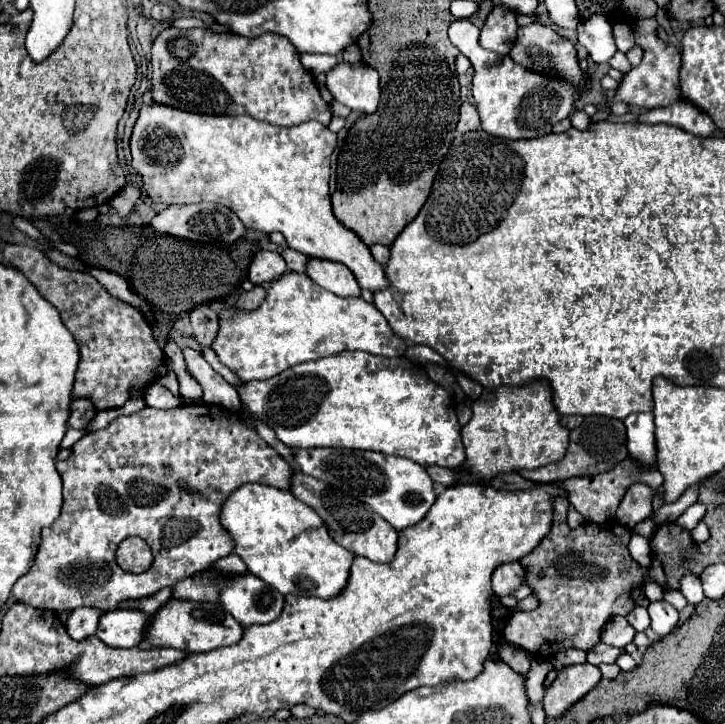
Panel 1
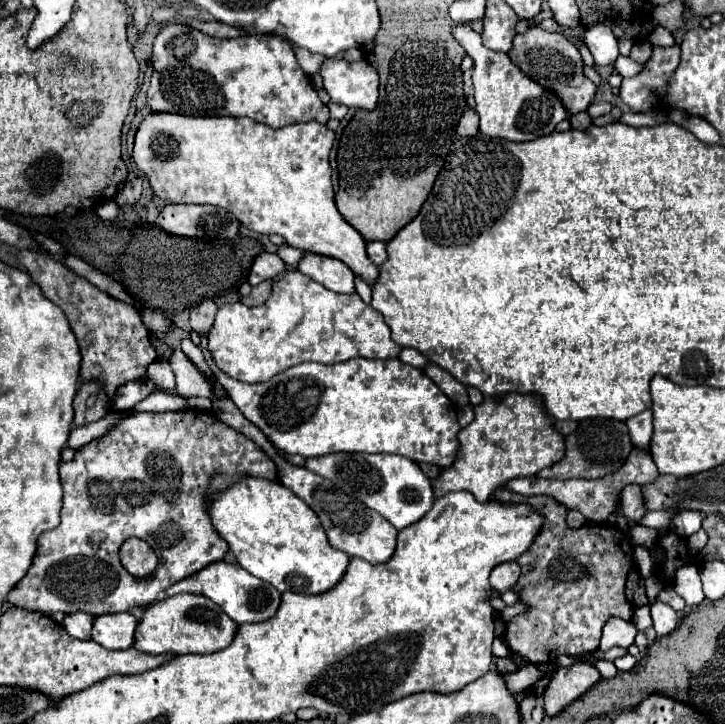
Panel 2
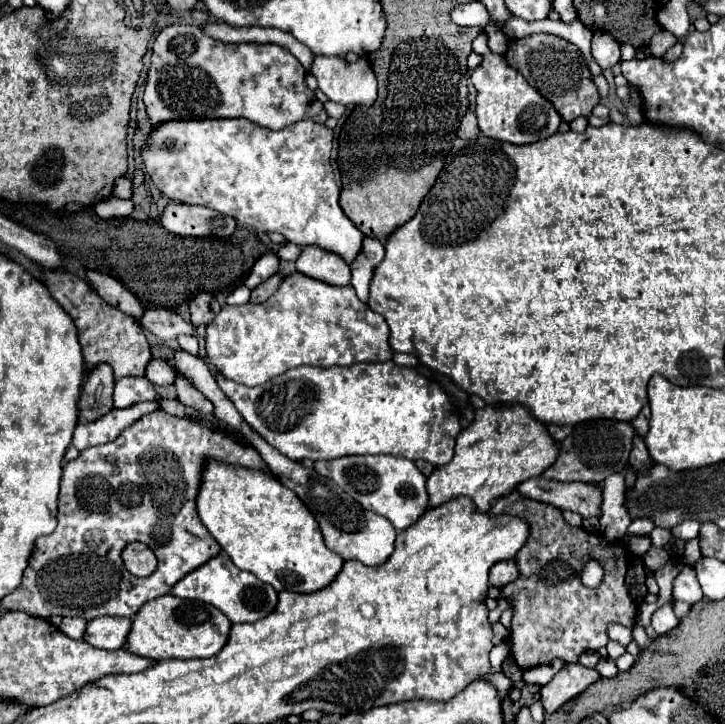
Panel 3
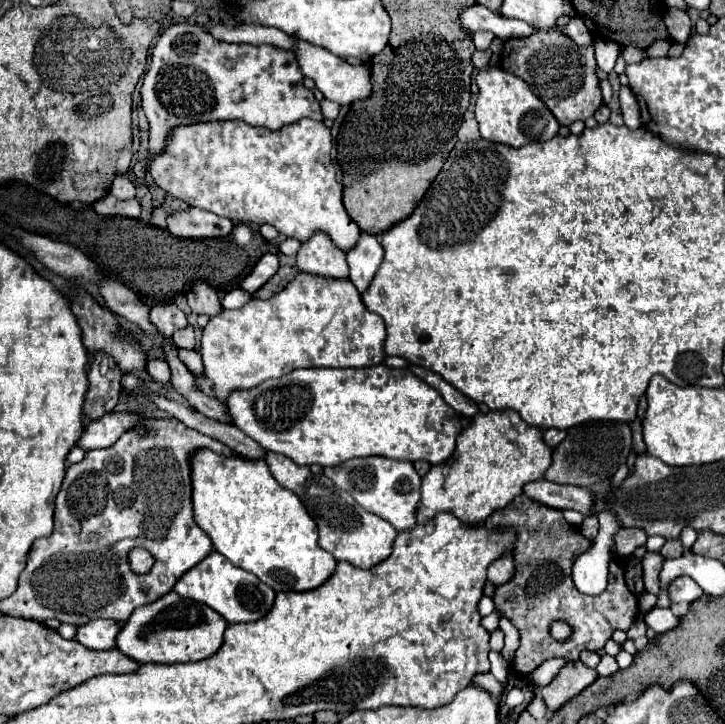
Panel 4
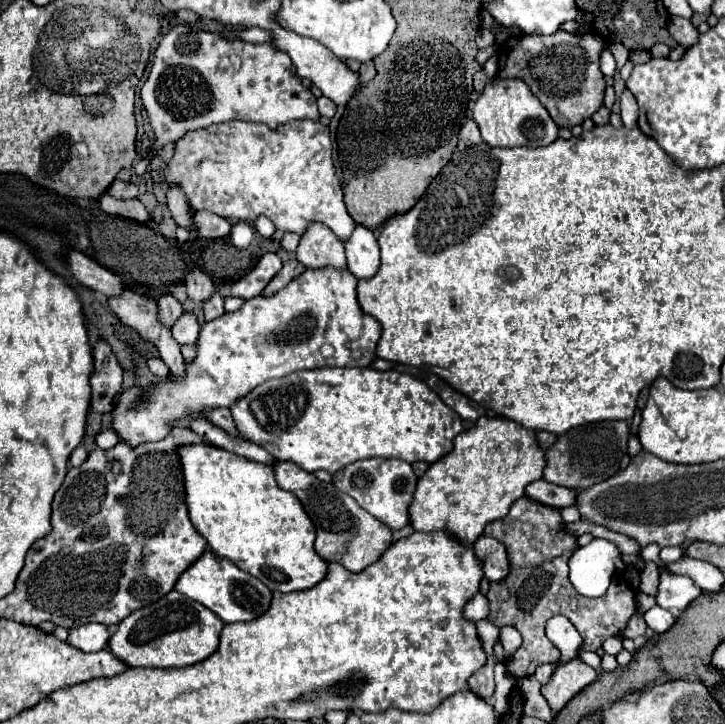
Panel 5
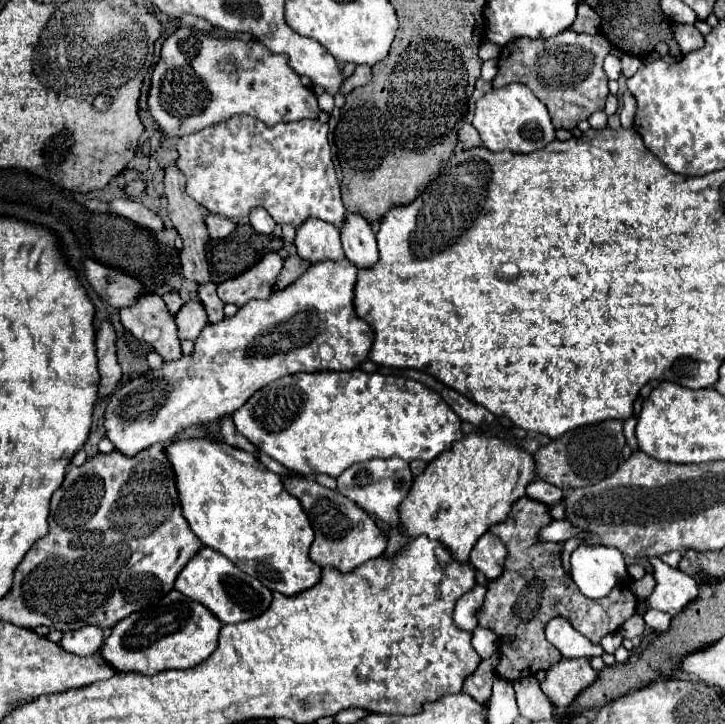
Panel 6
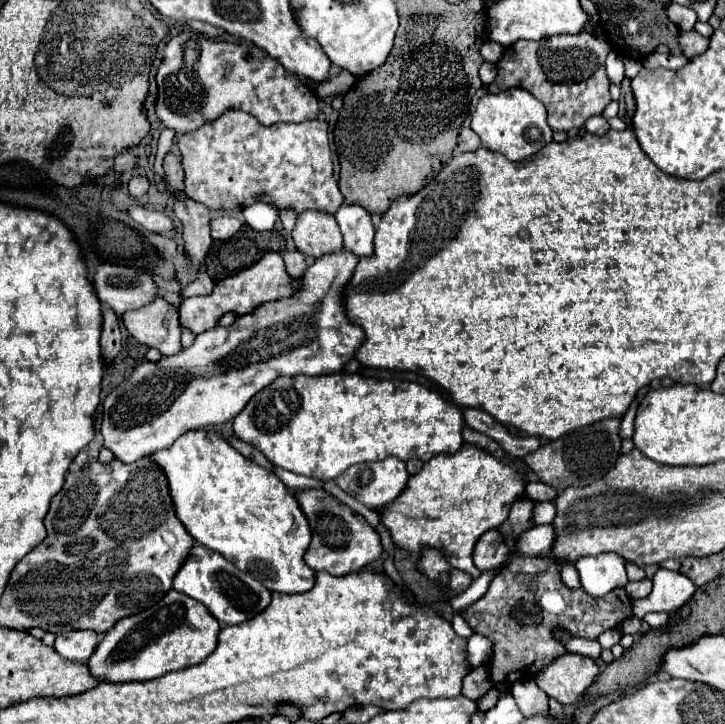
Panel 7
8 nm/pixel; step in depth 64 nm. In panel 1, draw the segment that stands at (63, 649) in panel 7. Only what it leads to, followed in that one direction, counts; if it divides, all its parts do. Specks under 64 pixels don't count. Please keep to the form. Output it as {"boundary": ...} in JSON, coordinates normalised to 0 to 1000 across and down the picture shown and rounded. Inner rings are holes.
{"boundary":[[[154,843],[138,851],[135,873],[138,884],[157,895],[182,895],[201,881],[207,851],[193,843]]]}

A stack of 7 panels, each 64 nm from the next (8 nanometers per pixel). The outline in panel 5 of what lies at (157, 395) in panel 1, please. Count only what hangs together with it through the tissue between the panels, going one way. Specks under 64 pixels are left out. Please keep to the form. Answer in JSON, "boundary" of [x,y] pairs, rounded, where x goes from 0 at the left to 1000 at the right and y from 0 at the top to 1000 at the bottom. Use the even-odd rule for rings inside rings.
{"boundary":[[[154,588],[138,594],[138,597],[130,602],[130,613],[132,613],[135,619],[154,619],[154,616],[160,616],[163,608],[166,608],[166,605],[163,605],[163,599],[160,599],[160,594],[157,594]]]}

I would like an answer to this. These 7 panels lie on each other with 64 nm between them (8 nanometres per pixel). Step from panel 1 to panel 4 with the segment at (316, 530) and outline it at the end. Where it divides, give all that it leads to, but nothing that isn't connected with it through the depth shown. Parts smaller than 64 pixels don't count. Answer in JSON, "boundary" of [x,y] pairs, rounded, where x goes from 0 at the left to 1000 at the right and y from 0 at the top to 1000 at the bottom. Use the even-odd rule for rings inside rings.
{"boundary":[[[273,622],[268,624],[265,630],[265,693],[268,693],[268,715],[270,715],[270,724],[292,743],[295,749],[295,757],[298,762],[309,765],[323,782],[334,785],[334,787],[342,787],[348,793],[353,793],[364,807],[370,807],[372,812],[378,812],[381,818],[394,818],[394,815],[403,815],[403,818],[422,818],[422,815],[433,815],[439,809],[444,809],[455,796],[458,790],[463,787],[463,771],[455,768],[450,760],[441,757],[439,751],[439,732],[436,732],[436,721],[428,715],[425,704],[419,702],[419,696],[411,691],[411,685],[403,680],[403,677],[394,677],[389,674],[381,660],[372,655],[370,644],[364,635],[353,635],[353,638],[345,638],[345,635],[328,635],[328,633],[309,633],[292,622]]]}

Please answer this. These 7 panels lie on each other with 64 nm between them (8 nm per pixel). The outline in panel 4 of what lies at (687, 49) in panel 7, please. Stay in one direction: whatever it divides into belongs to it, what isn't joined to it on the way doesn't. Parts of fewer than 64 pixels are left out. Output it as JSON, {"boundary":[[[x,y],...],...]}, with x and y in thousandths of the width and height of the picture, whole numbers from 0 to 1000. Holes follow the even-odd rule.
{"boundary":[[[921,11],[921,17],[916,19],[916,33],[919,33],[919,39],[924,44],[924,52],[930,58],[946,61],[946,55],[954,47],[954,30],[952,30],[952,25],[949,25],[949,19],[943,14]]]}

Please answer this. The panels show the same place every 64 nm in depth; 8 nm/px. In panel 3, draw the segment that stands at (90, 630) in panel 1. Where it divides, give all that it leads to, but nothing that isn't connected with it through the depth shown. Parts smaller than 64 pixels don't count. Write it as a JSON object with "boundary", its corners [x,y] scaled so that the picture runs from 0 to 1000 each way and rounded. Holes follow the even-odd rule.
{"boundary":[[[88,854],[83,862],[83,870],[102,881],[102,884],[113,884],[116,881],[116,867],[119,867],[121,856],[110,856],[110,854]]]}

